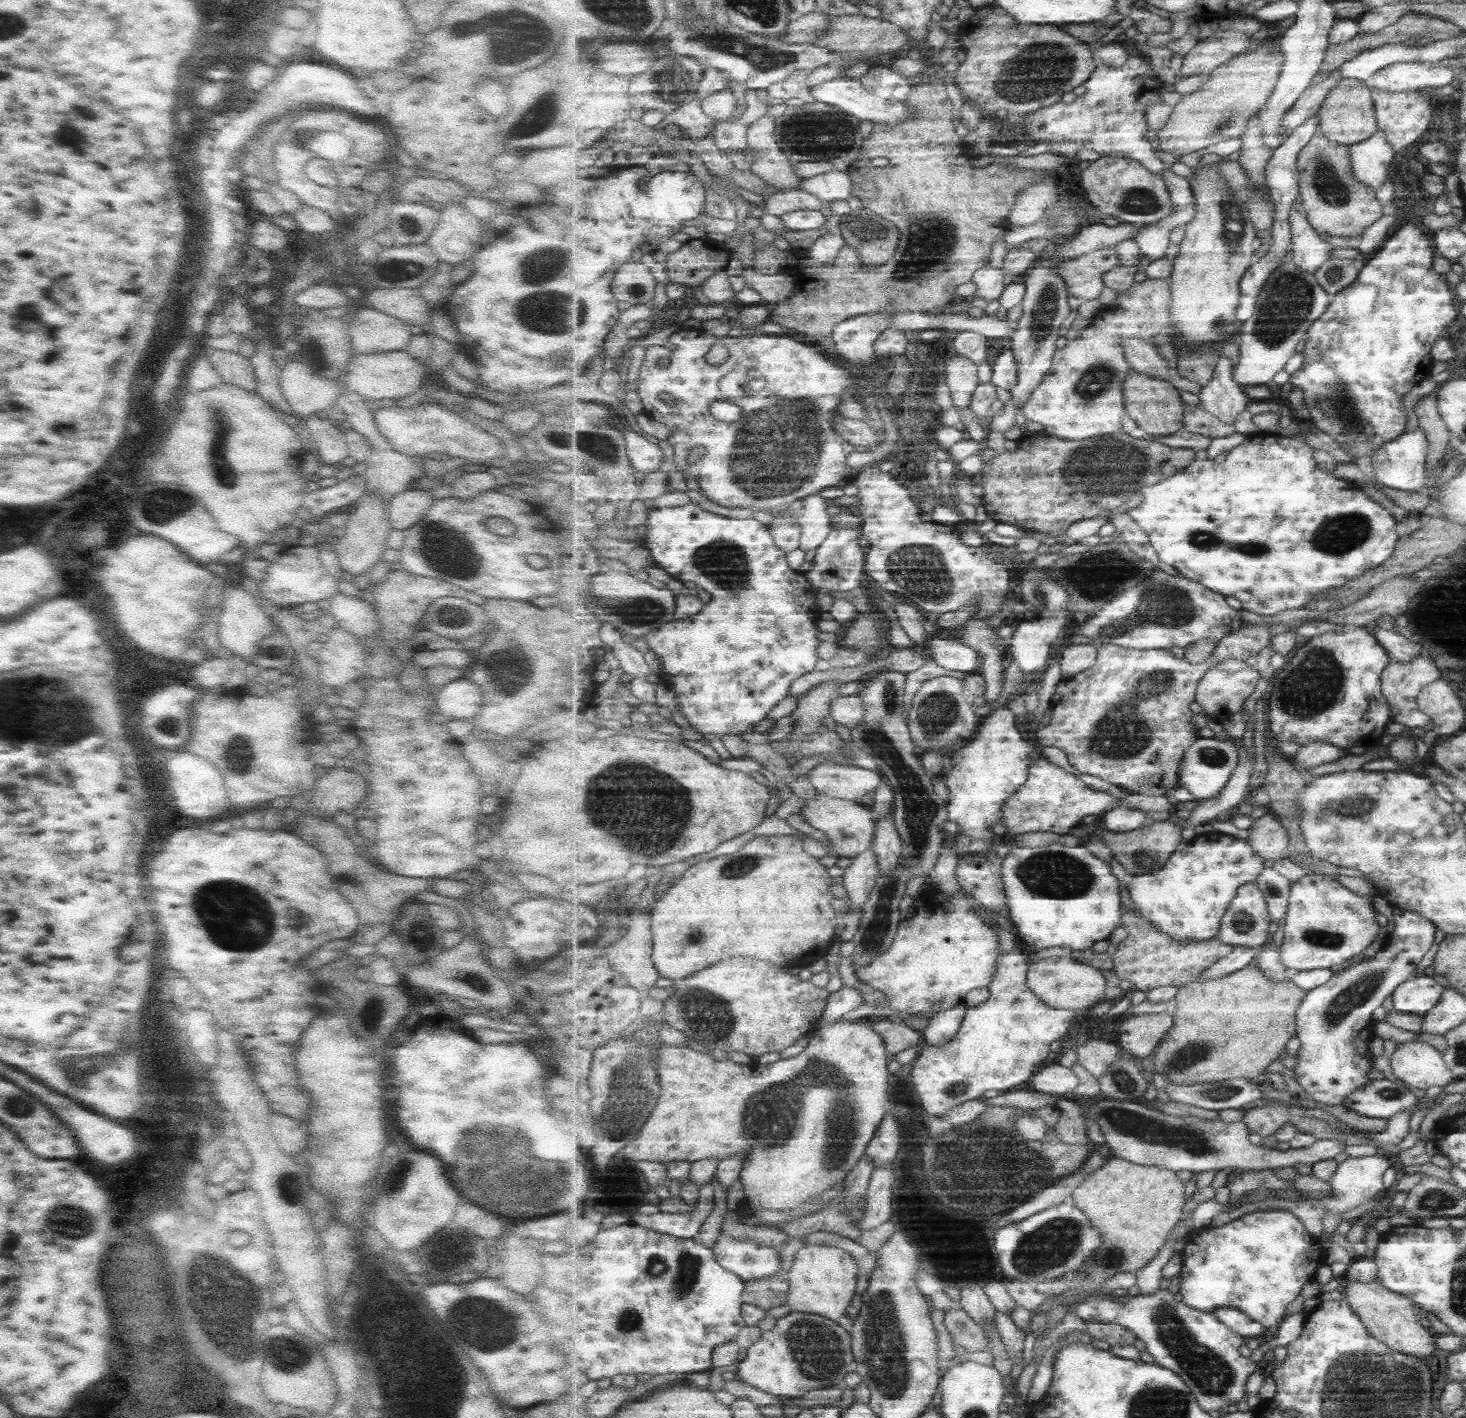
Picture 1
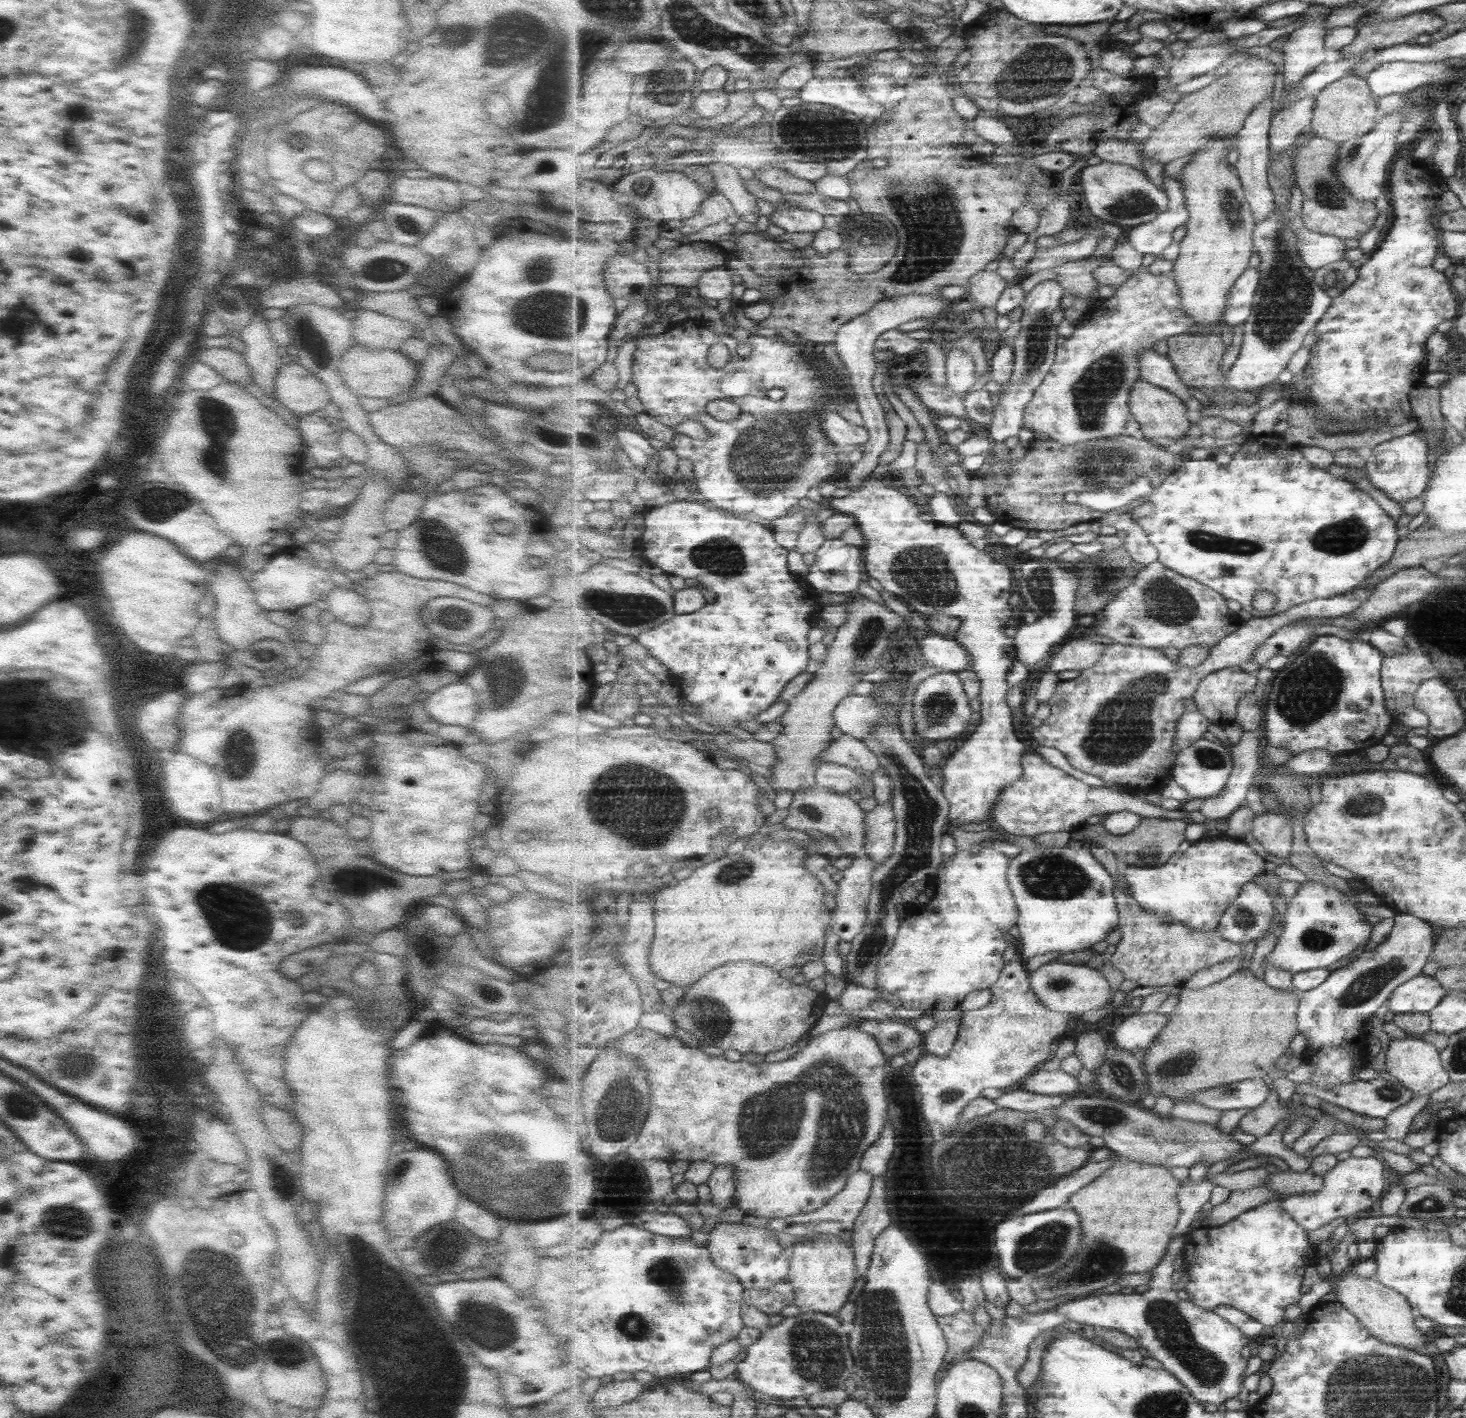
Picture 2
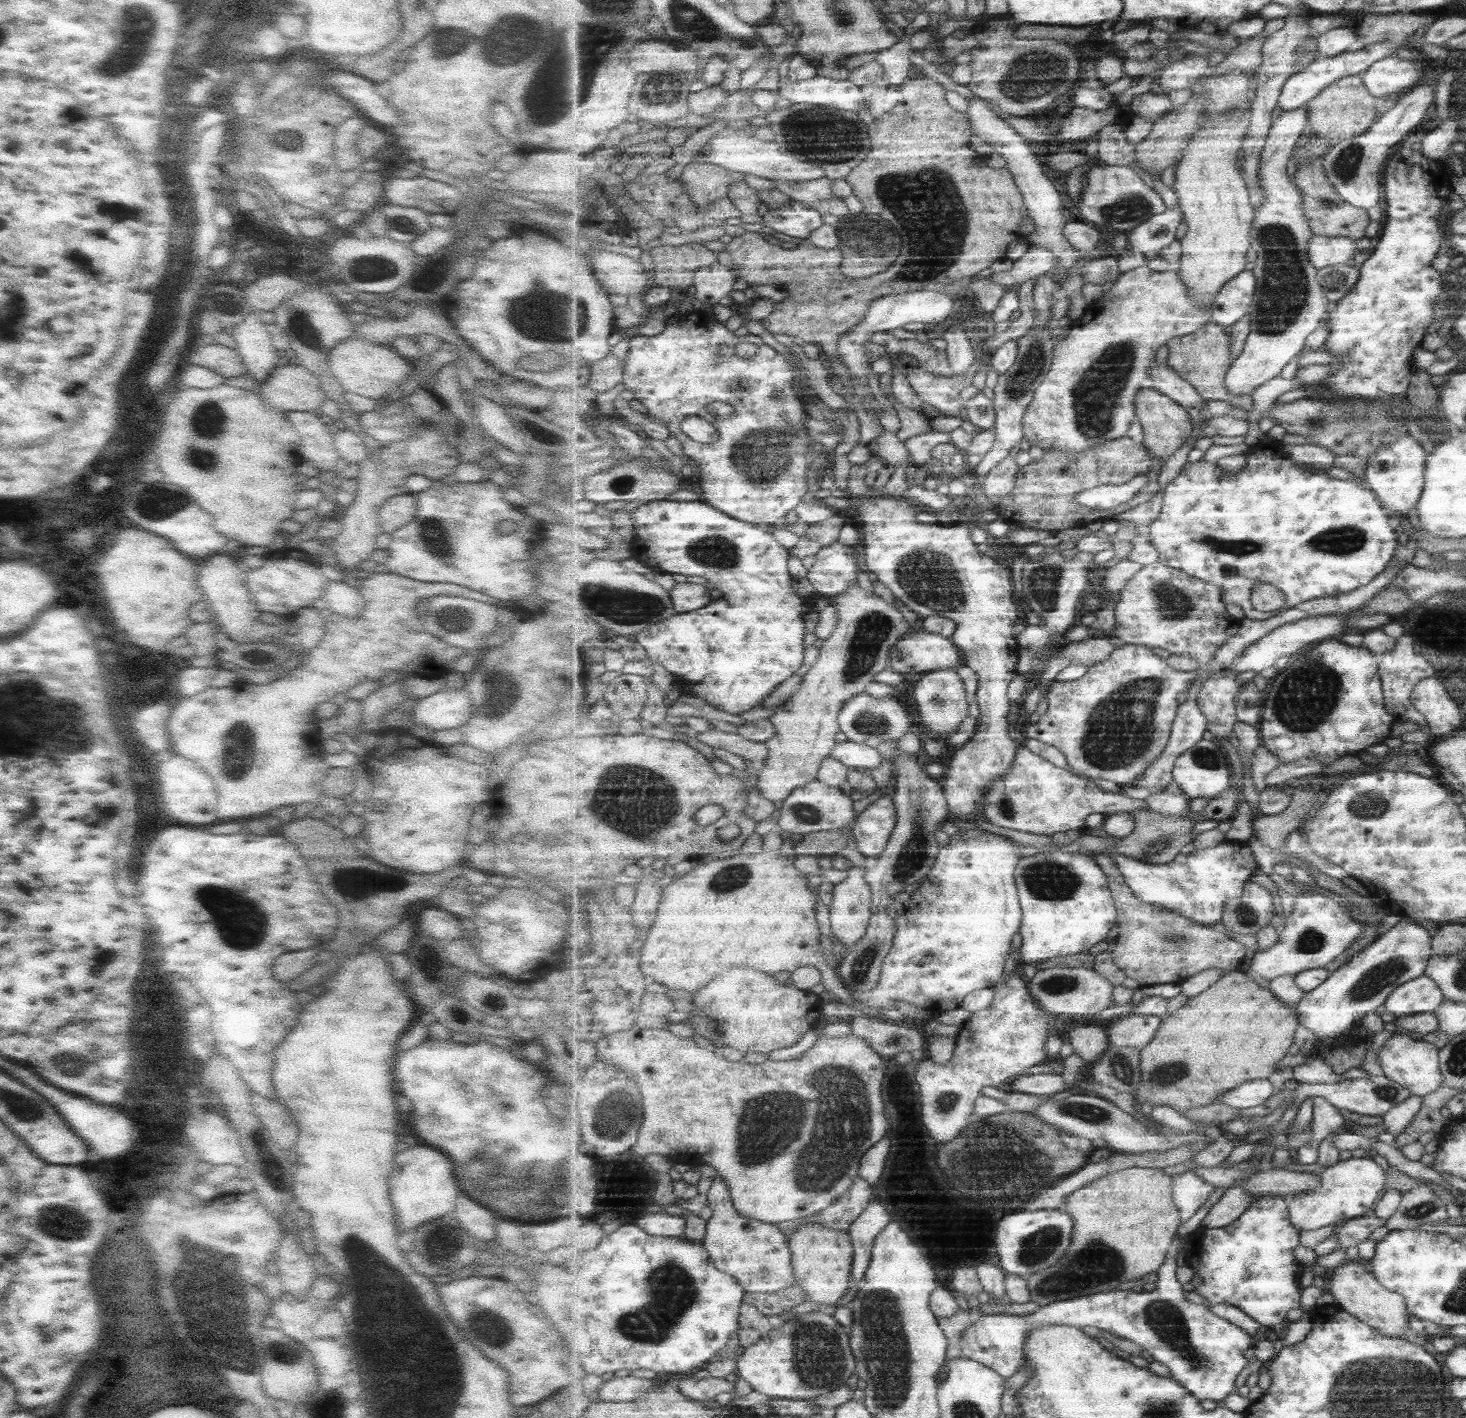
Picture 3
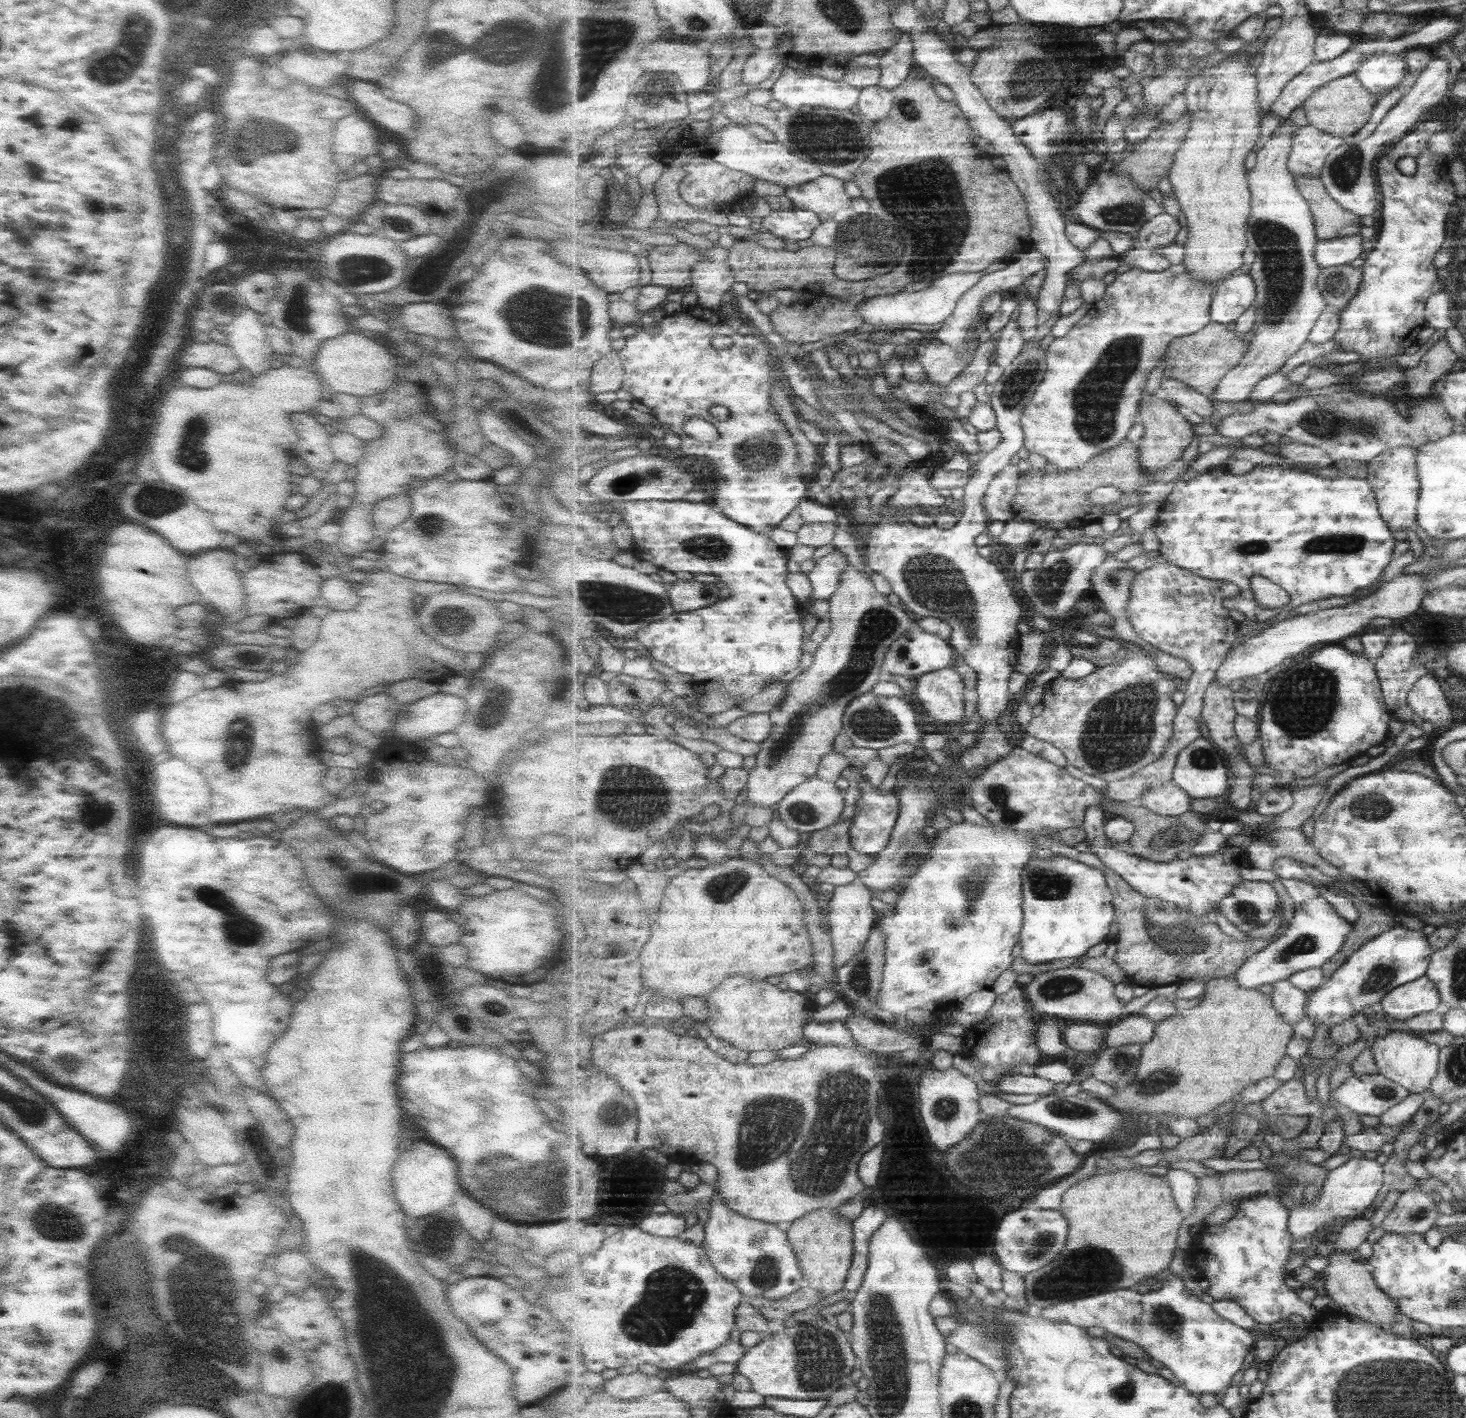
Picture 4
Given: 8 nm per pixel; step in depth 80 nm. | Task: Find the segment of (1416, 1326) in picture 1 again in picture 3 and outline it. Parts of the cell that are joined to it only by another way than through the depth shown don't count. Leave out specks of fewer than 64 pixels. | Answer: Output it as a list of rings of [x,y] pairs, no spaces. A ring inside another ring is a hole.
[[[1345,1261],[1341,1266],[1335,1267],[1331,1285],[1331,1294],[1336,1304],[1344,1308],[1345,1312],[1350,1312],[1353,1316],[1359,1317],[1359,1320],[1366,1321],[1383,1336],[1391,1338],[1407,1338],[1409,1336],[1409,1334],[1405,1334],[1409,1330],[1410,1314],[1406,1297],[1383,1286],[1378,1281],[1378,1277],[1366,1267],[1365,1262]]]

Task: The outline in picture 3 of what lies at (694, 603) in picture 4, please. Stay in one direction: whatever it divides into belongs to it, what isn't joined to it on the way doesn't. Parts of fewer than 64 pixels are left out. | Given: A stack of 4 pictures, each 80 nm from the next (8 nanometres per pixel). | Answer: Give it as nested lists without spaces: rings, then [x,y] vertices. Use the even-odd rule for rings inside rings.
[[[675,584],[670,590],[674,609],[677,613],[686,613],[703,608],[711,602],[710,589],[708,584]]]

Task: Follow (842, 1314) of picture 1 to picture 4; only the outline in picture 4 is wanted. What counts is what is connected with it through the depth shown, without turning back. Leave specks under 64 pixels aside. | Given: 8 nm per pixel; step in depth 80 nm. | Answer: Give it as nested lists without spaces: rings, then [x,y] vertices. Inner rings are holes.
[[[820,1208],[785,1227],[808,1285],[813,1286],[822,1296],[833,1296],[841,1290],[845,1291],[855,1254],[852,1221],[842,1218],[836,1208]]]

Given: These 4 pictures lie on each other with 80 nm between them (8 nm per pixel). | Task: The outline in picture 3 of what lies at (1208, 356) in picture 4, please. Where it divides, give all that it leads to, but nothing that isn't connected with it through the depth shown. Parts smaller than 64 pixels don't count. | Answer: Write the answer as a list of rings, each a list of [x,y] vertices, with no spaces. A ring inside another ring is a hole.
[[[1215,322],[1207,323],[1193,334],[1171,339],[1166,361],[1172,369],[1175,369],[1187,382],[1190,382],[1199,394],[1207,399],[1225,400],[1230,406],[1250,411],[1254,406],[1254,400],[1250,394],[1234,395],[1227,390],[1225,379],[1227,371],[1233,364],[1231,360],[1232,336],[1225,332],[1225,327]]]

